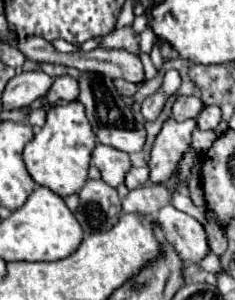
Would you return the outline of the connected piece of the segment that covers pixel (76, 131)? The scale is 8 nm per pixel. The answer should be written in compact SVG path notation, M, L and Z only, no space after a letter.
M72 101L48 111L44 127L36 131L34 139L24 149L24 163L38 185L48 187L60 197L68 197L84 187L94 145L96 135L92 133L92 125L88 125L84 105L80 105L80 101Z

